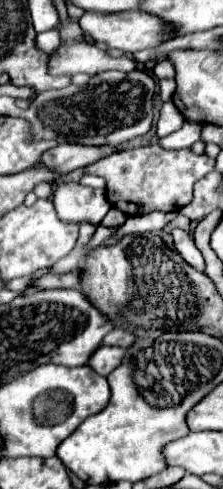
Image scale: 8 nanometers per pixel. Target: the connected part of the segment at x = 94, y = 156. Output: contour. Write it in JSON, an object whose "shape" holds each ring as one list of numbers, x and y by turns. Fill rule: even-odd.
{"shape":[[58,144,42,156,40,164,56,168,62,176,70,174,76,168,84,168,92,162,98,162,116,152,116,146,82,146,82,144]]}

